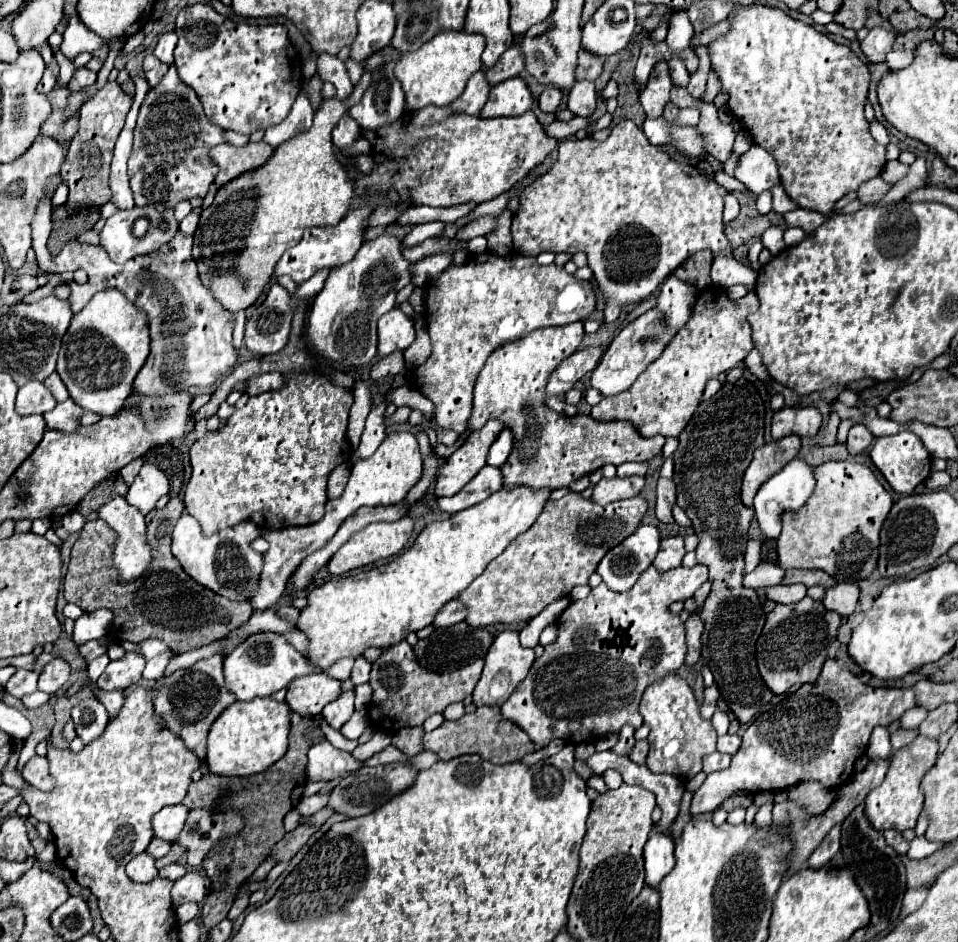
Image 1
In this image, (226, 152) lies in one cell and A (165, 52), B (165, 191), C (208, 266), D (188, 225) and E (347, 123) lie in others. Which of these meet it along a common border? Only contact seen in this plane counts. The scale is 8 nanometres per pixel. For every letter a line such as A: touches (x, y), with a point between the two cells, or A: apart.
A: apart
B: touches (212, 160)
C: touches (248, 170)
D: apart
E: apart

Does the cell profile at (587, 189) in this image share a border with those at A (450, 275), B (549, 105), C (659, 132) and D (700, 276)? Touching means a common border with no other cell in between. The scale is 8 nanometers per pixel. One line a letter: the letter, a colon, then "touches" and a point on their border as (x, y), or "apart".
A: touches (524, 254)
B: apart
C: touches (648, 140)
D: touches (696, 252)

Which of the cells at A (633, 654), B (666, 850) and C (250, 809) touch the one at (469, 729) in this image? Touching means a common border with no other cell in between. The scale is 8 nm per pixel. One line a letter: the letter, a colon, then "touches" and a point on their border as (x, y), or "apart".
A: touches (523, 730)
B: apart
C: apart

